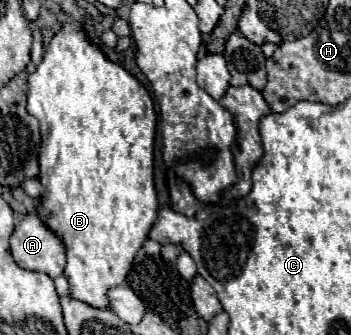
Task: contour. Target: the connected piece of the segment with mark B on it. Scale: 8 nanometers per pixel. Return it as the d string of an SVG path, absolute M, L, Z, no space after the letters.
M62 25L54 35L36 73L28 77L28 113L40 123L40 183L44 195L36 205L40 221L64 243L70 297L96 309L110 309L108 291L124 285L132 261L148 231L156 223L158 197L154 191L152 151L156 113L148 91L126 69L112 63L98 51L78 25Z

